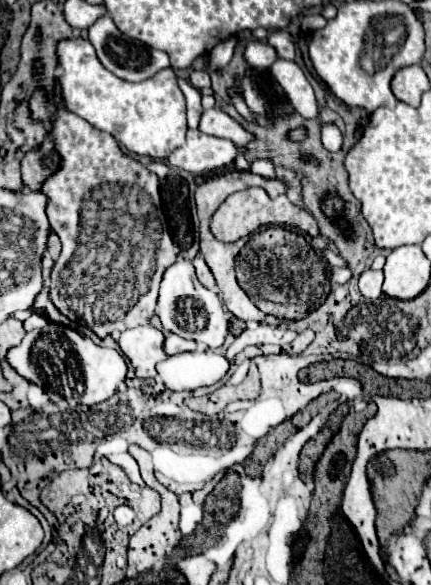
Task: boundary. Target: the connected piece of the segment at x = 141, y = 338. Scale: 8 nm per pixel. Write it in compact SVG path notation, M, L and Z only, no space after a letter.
M151 325L123 331L117 343L139 379L155 377L155 365L167 357L163 353L163 333Z

